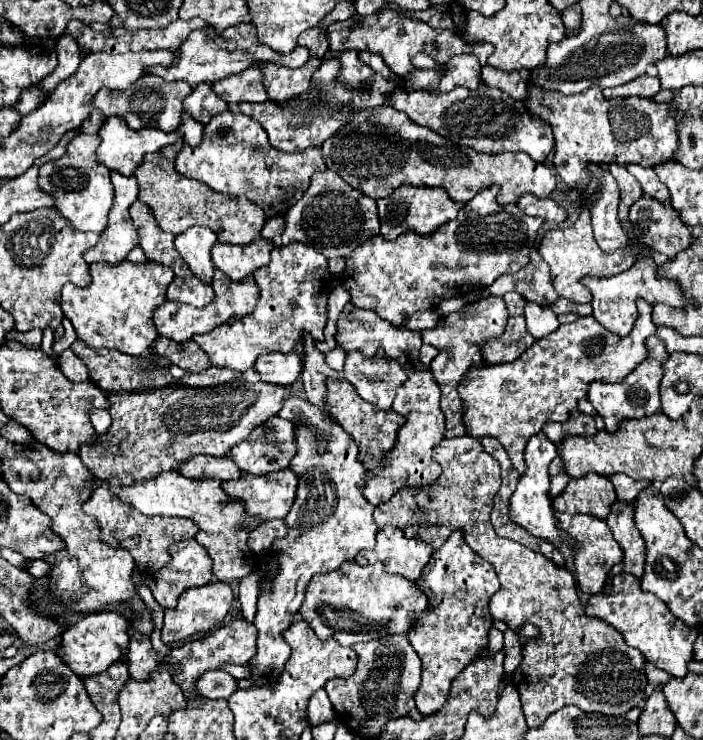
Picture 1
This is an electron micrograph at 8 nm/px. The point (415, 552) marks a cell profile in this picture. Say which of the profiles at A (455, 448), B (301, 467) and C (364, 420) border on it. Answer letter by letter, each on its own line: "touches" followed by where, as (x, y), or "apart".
A: touches (408, 536)
B: touches (375, 538)
C: apart

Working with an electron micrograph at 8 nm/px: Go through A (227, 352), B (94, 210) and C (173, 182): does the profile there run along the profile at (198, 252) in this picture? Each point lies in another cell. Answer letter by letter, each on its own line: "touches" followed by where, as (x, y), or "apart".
A: apart
B: apart
C: touches (200, 225)

